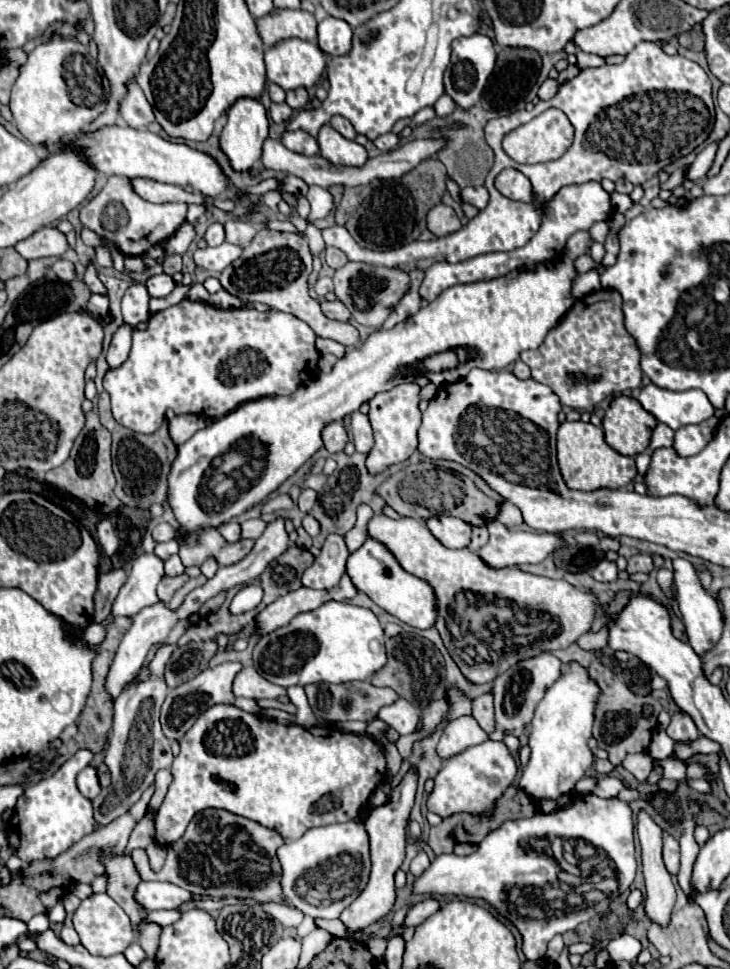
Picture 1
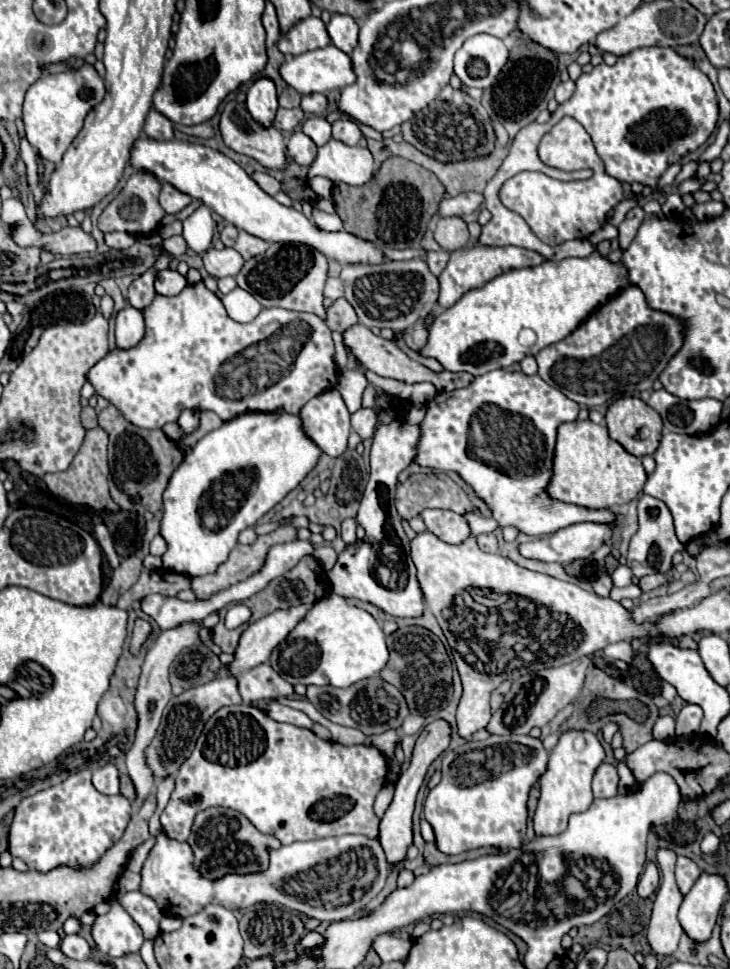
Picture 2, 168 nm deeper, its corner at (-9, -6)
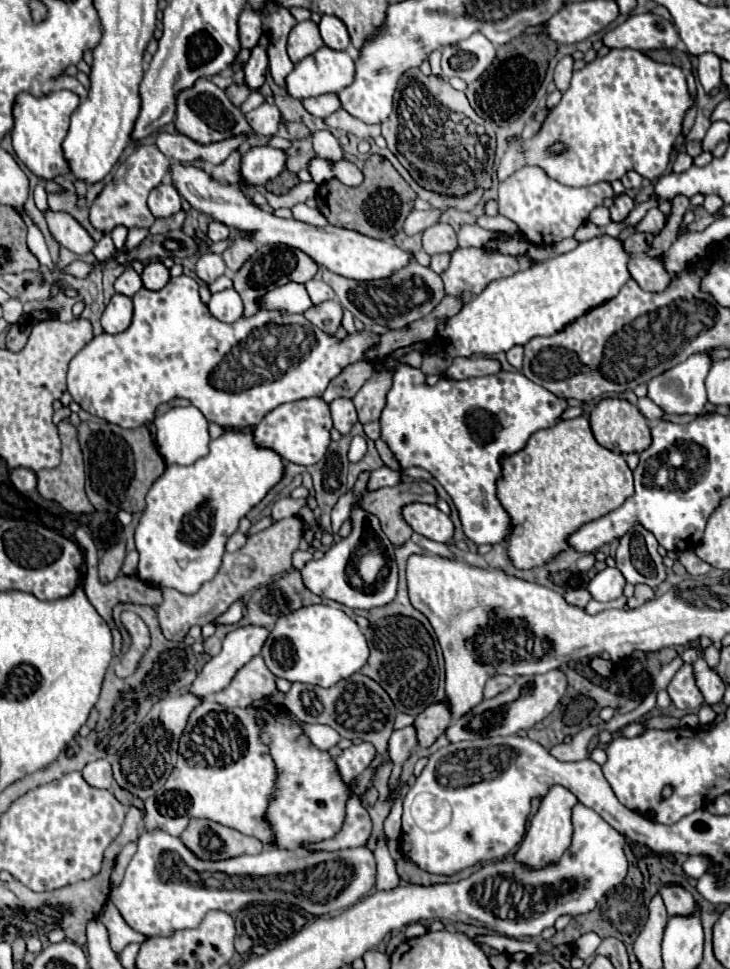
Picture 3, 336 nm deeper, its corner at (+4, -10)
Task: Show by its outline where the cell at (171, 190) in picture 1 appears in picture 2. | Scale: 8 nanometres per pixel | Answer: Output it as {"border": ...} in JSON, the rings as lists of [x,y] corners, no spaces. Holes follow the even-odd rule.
{"border":[[[164,183],[162,185],[162,191],[160,191],[160,205],[166,213],[174,215],[174,213],[180,213],[180,209],[184,209],[186,205],[190,205],[192,197],[186,195],[186,193],[180,193],[176,191],[176,187],[172,187],[170,183]]]}

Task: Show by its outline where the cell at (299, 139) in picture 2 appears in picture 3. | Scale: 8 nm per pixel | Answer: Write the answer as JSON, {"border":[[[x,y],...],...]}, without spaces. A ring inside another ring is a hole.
{"border":[[[253,147],[241,161],[243,181],[249,185],[265,185],[277,177],[287,165],[287,153],[273,147]]]}

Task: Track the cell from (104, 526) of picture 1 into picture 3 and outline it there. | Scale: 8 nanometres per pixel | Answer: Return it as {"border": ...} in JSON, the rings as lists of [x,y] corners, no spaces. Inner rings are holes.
{"border":[[[79,527],[75,531],[75,541],[79,547],[85,551],[85,579],[83,579],[83,589],[87,593],[87,599],[91,605],[97,609],[97,613],[113,627],[111,619],[111,609],[121,601],[131,601],[137,605],[149,605],[157,607],[163,601],[163,591],[161,587],[147,585],[137,577],[137,585],[101,585],[97,577],[97,547],[87,533],[85,527]],[[147,589],[149,589],[149,603],[147,603]]]}

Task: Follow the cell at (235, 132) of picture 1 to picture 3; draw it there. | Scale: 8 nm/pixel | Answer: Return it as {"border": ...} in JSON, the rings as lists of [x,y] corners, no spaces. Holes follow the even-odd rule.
{"border":[[[263,35],[259,45],[251,49],[251,57],[243,67],[245,71],[245,85],[253,91],[259,91],[265,83],[265,73],[267,73],[267,37]]]}

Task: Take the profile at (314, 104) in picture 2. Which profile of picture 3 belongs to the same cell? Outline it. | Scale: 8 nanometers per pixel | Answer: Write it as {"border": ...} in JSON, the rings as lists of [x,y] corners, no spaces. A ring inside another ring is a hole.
{"border":[[[319,95],[319,97],[307,97],[307,99],[303,99],[301,103],[303,103],[303,107],[305,107],[305,109],[307,109],[311,115],[321,117],[321,119],[329,117],[331,113],[335,113],[335,111],[339,109],[339,99],[337,99],[337,95]]]}

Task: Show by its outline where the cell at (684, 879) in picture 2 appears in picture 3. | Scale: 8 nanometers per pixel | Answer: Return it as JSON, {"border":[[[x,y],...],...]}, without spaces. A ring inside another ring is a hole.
{"border":[[[677,883],[663,885],[661,897],[665,901],[665,907],[667,907],[669,915],[689,915],[693,911],[693,903],[695,903],[693,895]]]}

